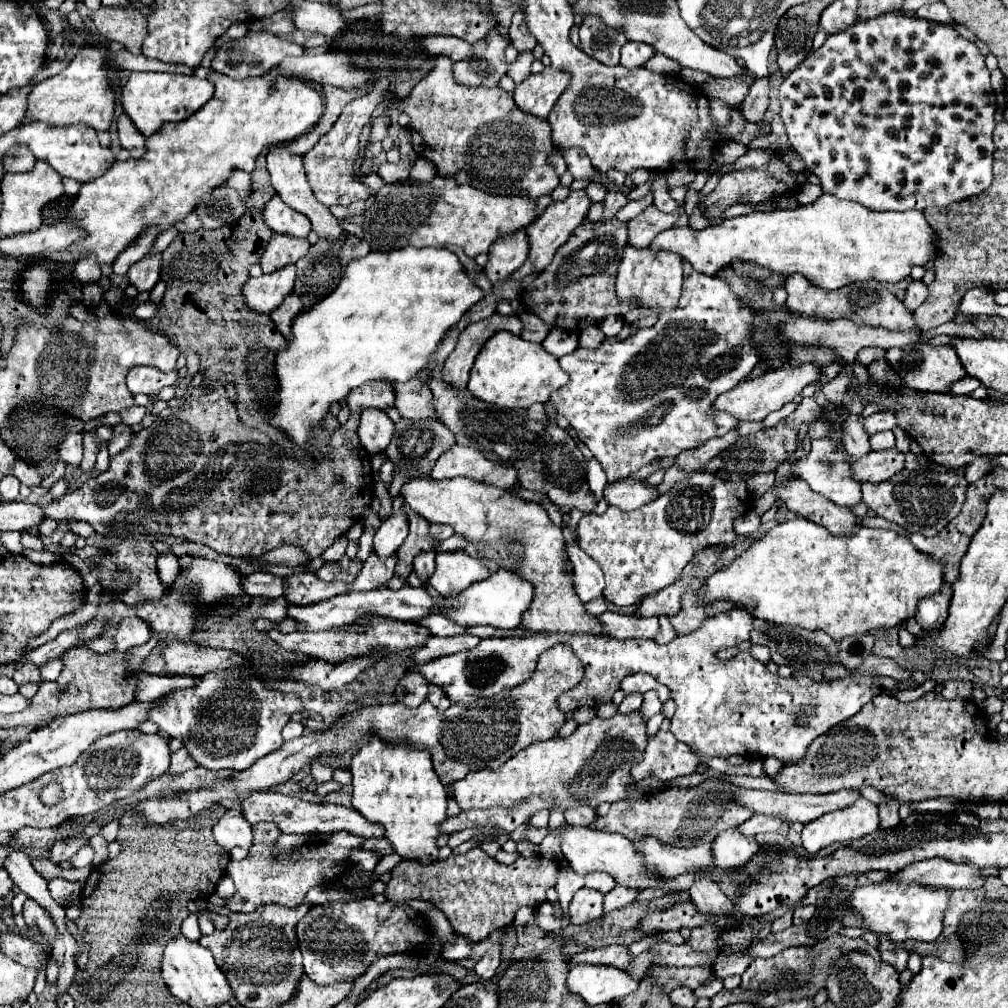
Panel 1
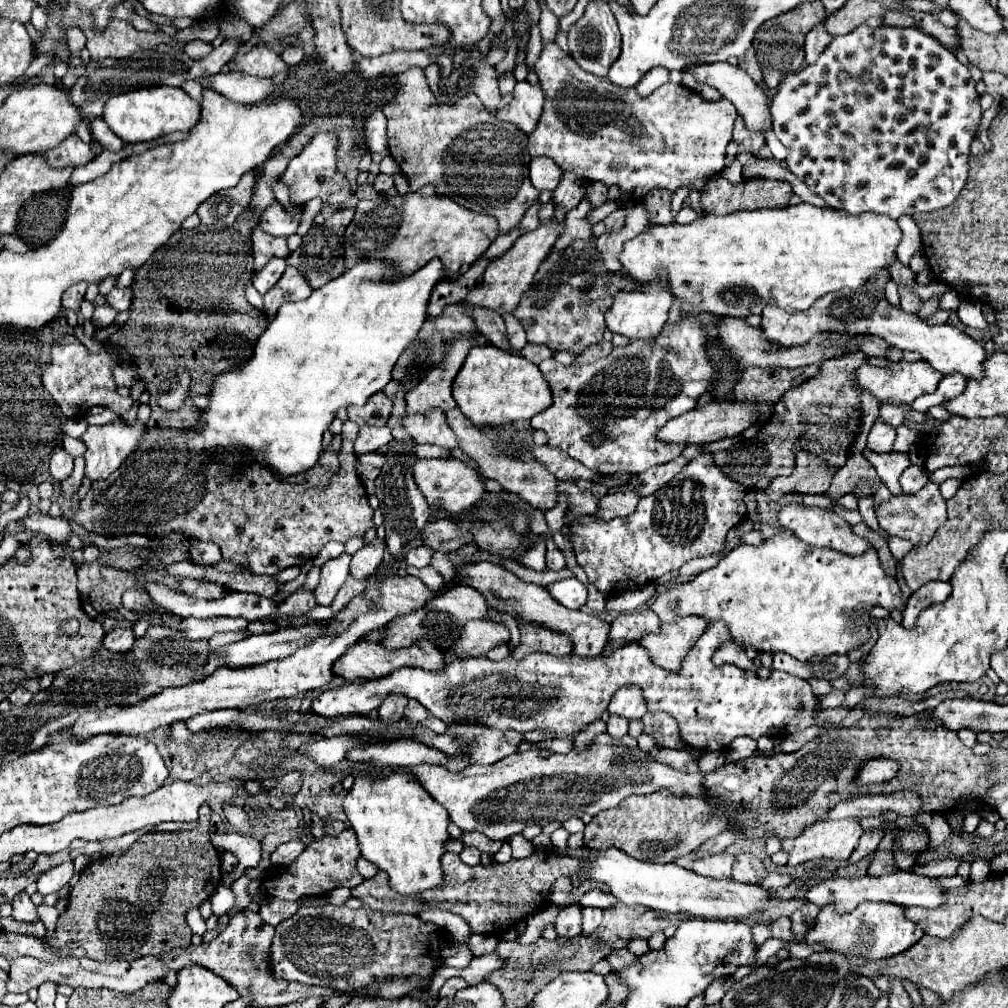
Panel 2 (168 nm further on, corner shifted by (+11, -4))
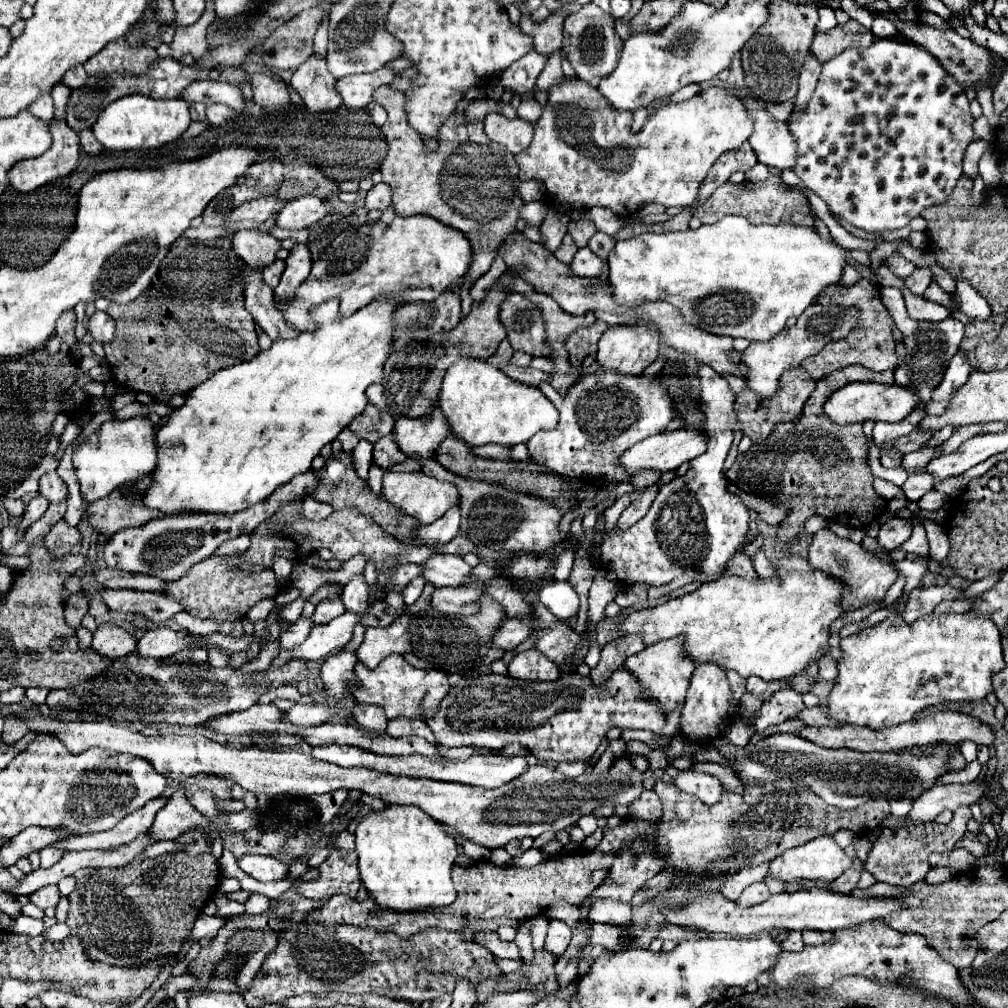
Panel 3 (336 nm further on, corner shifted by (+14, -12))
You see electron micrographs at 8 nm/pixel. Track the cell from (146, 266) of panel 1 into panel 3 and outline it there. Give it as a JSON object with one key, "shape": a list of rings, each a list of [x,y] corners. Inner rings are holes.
{"shape":[[[94,312],[90,316],[88,332],[94,336],[94,340],[100,340],[102,344],[110,342],[114,336],[114,328],[116,328],[116,320],[108,312]]]}

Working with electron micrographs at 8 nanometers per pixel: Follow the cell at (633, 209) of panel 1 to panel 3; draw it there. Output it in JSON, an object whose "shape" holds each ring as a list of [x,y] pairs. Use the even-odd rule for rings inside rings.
{"shape":[[[596,232],[592,238],[590,238],[590,242],[588,242],[588,248],[590,250],[594,250],[596,254],[610,254],[610,250],[614,248],[614,244],[616,244],[616,240],[614,240],[614,236],[608,236],[608,234],[604,234],[604,232]]]}

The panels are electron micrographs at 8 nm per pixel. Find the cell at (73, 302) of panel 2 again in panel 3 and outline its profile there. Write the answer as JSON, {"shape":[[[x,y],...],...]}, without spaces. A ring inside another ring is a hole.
{"shape":[[[68,310],[68,312],[64,312],[64,314],[58,318],[56,334],[62,338],[62,342],[64,342],[66,346],[72,346],[72,344],[76,342],[74,326],[76,326],[76,314],[74,314],[74,310]]]}

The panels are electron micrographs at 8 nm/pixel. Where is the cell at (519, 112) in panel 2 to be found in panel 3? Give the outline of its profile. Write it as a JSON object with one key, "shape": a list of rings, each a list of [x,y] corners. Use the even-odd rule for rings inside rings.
{"shape":[[[488,114],[484,118],[484,132],[492,142],[506,146],[512,154],[522,152],[534,136],[534,124],[522,118],[506,118],[500,114]]]}

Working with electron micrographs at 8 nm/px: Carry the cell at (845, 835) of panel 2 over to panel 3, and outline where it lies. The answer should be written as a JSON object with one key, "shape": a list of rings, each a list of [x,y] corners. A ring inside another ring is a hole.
{"shape":[[[832,836],[790,848],[770,862],[770,876],[788,880],[836,880],[852,864],[850,856],[836,844]]]}

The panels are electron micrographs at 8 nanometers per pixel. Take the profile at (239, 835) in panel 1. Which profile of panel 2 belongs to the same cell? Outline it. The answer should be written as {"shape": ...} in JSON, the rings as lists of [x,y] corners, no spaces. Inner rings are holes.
{"shape":[[[213,832],[211,842],[221,852],[231,852],[237,856],[239,864],[237,871],[222,873],[221,884],[230,887],[249,868],[255,868],[261,862],[261,842],[253,836],[241,836],[241,834],[229,834],[229,832]]]}

